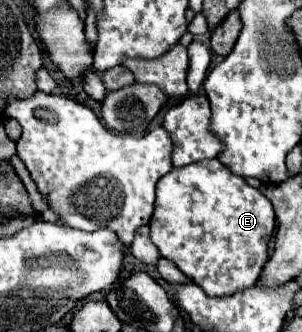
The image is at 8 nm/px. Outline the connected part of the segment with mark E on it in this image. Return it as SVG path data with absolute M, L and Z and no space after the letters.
M195 161L187 167L181 167L181 169L171 169L165 177L159 179L157 183L157 201L155 201L155 213L151 217L151 241L157 245L157 249L161 251L161 255L169 261L173 261L195 285L199 285L203 291L207 291L207 295L231 295L231 291L243 291L243 287L251 287L257 283L259 275L261 275L261 269L269 257L267 253L267 245L269 245L269 235L273 235L275 231L275 213L273 213L273 205L271 201L255 187L247 185L243 177L235 175L229 171L229 167L225 167L221 161Z

